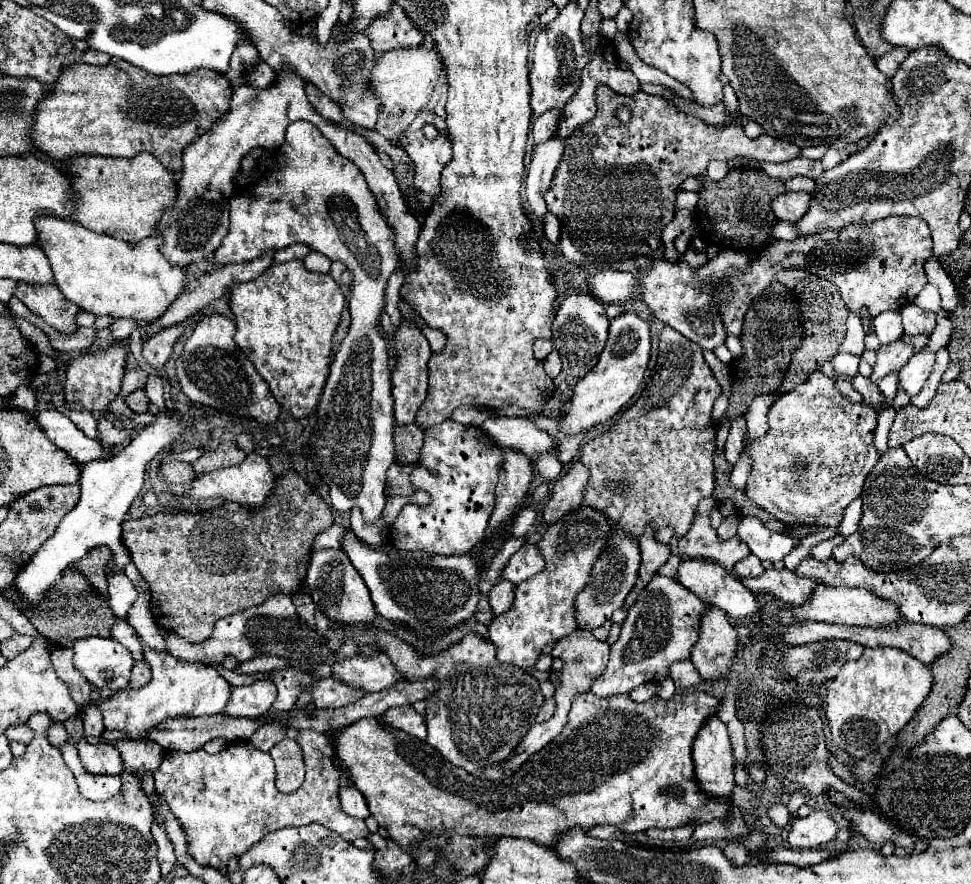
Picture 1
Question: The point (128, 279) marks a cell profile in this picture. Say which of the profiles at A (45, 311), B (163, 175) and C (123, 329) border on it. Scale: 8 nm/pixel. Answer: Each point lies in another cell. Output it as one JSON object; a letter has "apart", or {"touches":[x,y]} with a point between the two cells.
{"A":{"touches":[66,298]},"B":{"touches":[109,234]},"C":{"touches":[128,317]}}

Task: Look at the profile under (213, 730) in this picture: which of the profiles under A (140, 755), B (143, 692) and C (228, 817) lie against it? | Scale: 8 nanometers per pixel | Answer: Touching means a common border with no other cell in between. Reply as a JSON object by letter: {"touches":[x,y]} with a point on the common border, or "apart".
{"A":{"touches":[156,742]},"B":{"touches":[180,717]},"C":{"touches":[184,751]}}

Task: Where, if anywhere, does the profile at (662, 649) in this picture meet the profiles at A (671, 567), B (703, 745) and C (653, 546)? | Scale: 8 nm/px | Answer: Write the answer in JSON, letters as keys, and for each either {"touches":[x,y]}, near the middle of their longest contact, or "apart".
{"A":{"touches":[667,576]},"B":"apart","C":{"touches":[640,592]}}

